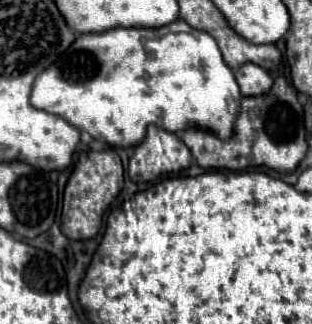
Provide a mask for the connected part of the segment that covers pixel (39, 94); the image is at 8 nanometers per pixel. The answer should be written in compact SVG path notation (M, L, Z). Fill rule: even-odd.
M183 19L169 23L159 31L117 27L105 33L79 35L57 63L53 63L35 79L31 93L33 107L59 115L81 131L87 131L93 139L109 143L113 147L139 145L149 125L167 127L167 131L171 133L199 127L213 131L221 139L231 139L233 125L239 115L239 103L239 85L233 71L223 61L215 39L205 31L193 29Z

